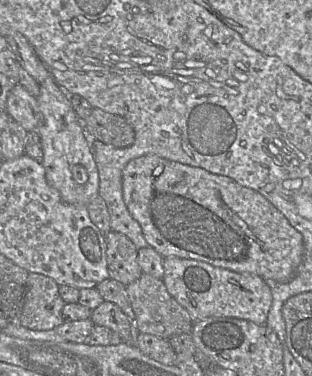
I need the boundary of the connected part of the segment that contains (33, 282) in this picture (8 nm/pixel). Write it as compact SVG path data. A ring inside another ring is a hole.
M29 273L17 322L32 330L52 330L64 323L62 309L65 304L59 294L59 285L52 278Z

